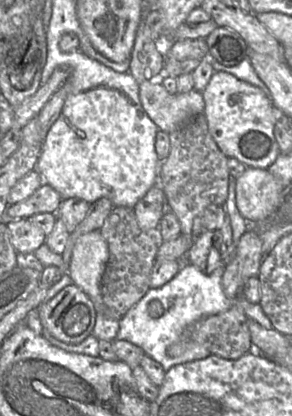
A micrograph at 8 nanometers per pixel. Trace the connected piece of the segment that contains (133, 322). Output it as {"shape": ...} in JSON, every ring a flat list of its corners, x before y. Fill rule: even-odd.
{"shape":[[184,262,174,278,161,287,150,288,140,301,120,318,116,339,127,340,142,348,145,354,159,362,166,372,177,364,204,359,211,355,208,349,193,341,182,341,187,326,203,317,215,315,228,310,231,306,236,306,251,320,257,321,266,329,272,329,272,322,260,303,251,303,242,295,232,301,226,297,222,287,225,268,226,264,222,262,213,273,205,274,194,264],[153,300,159,301,163,306,164,313,158,318,153,318,148,313,148,304]]}

